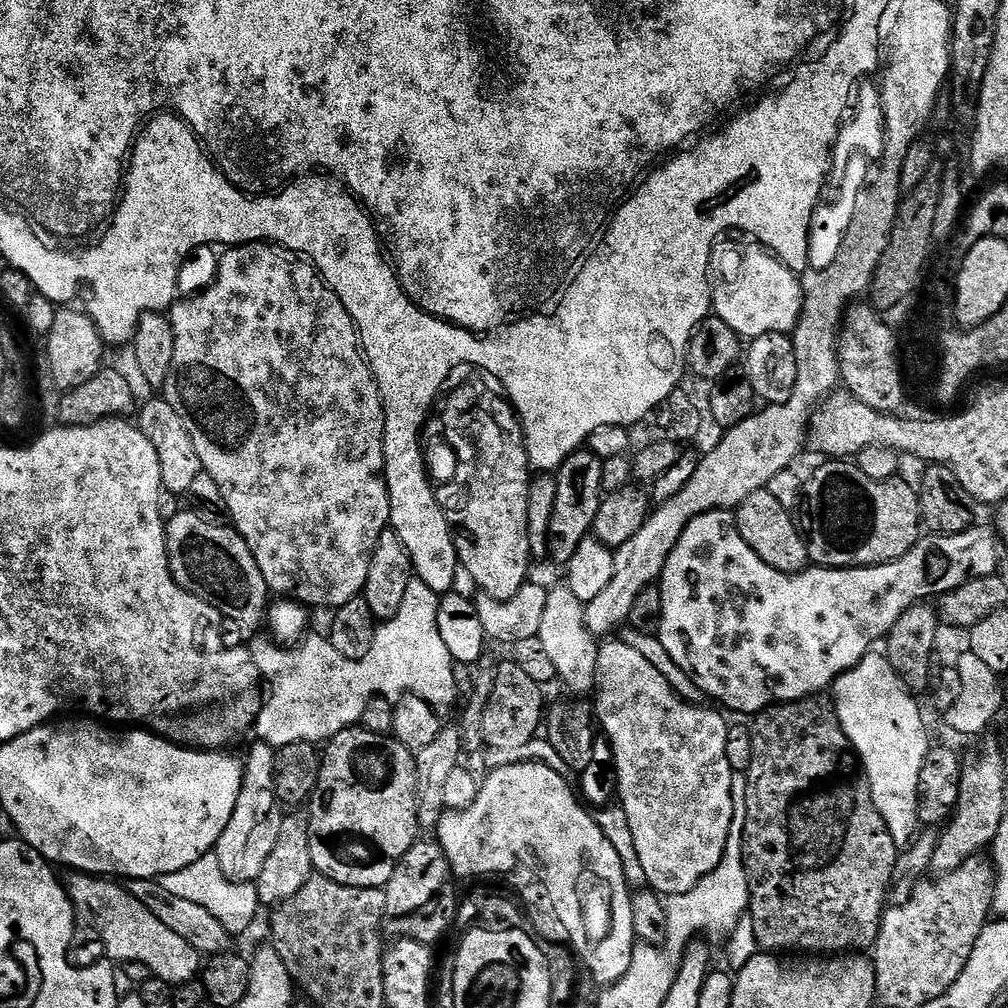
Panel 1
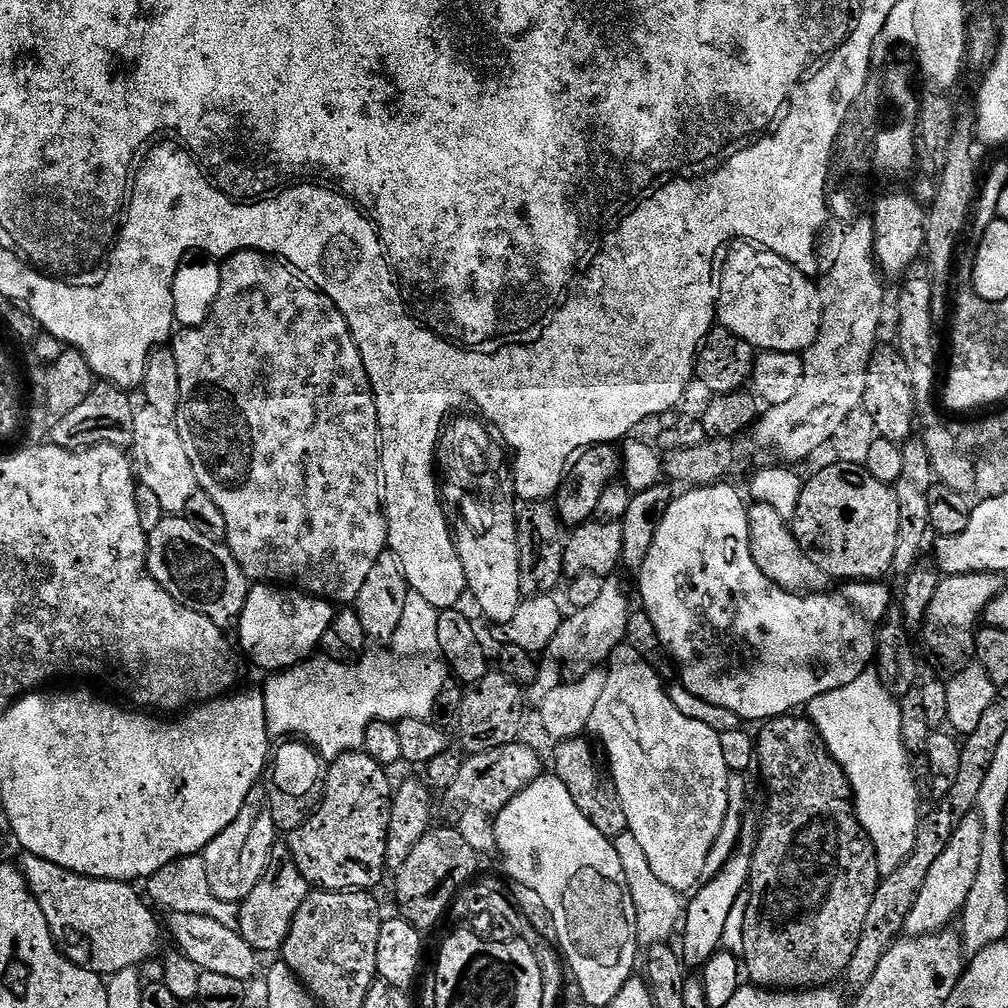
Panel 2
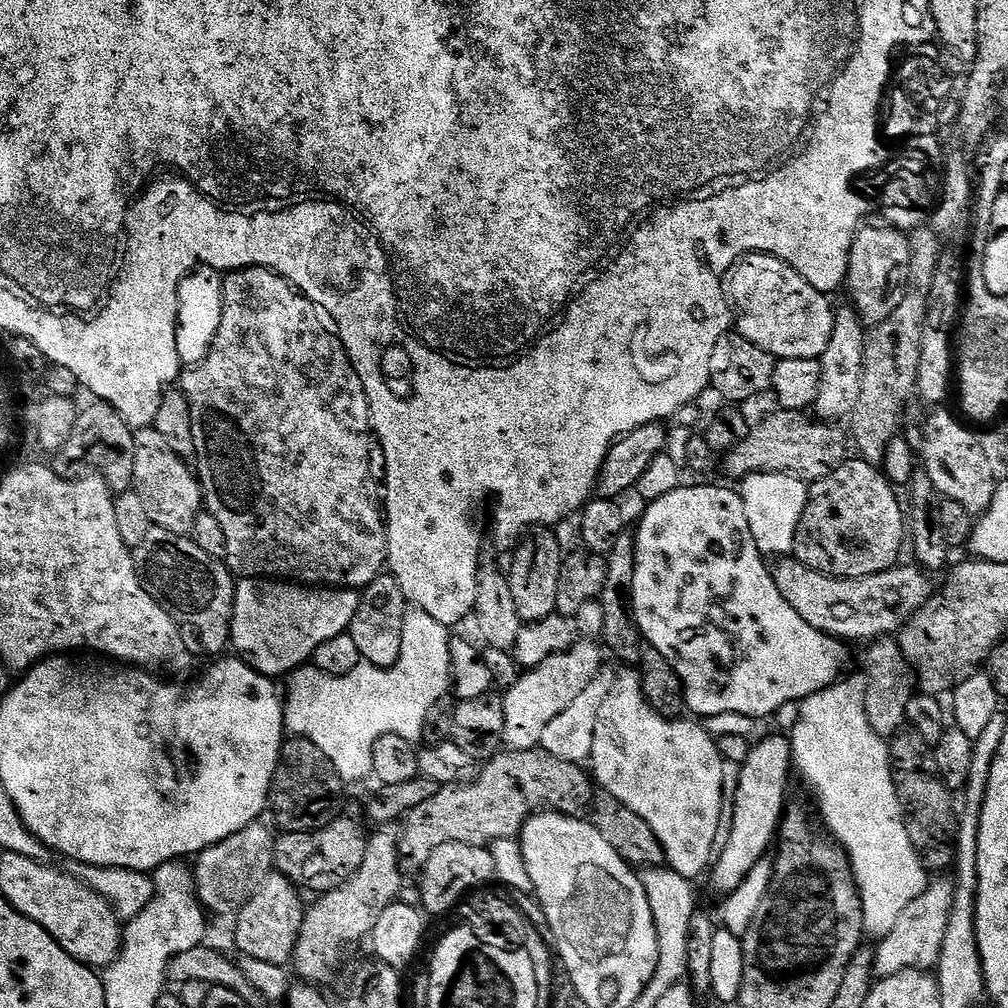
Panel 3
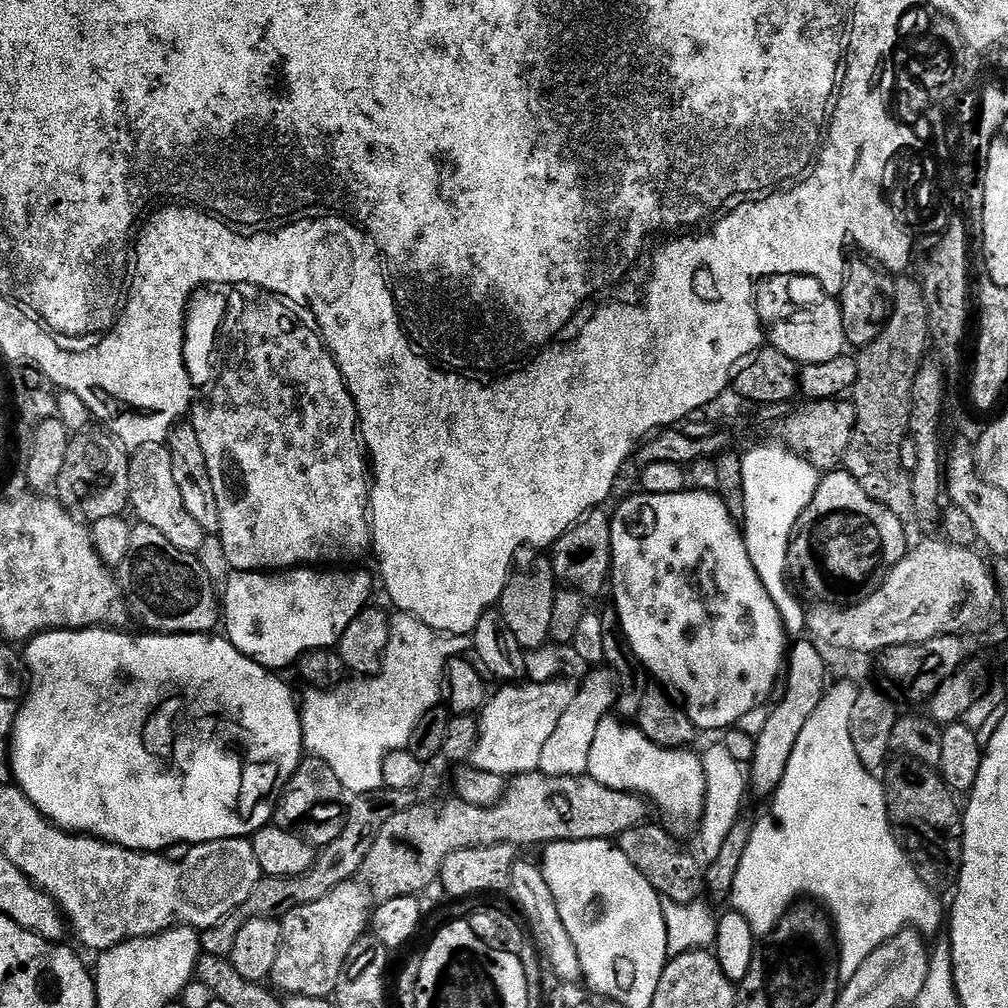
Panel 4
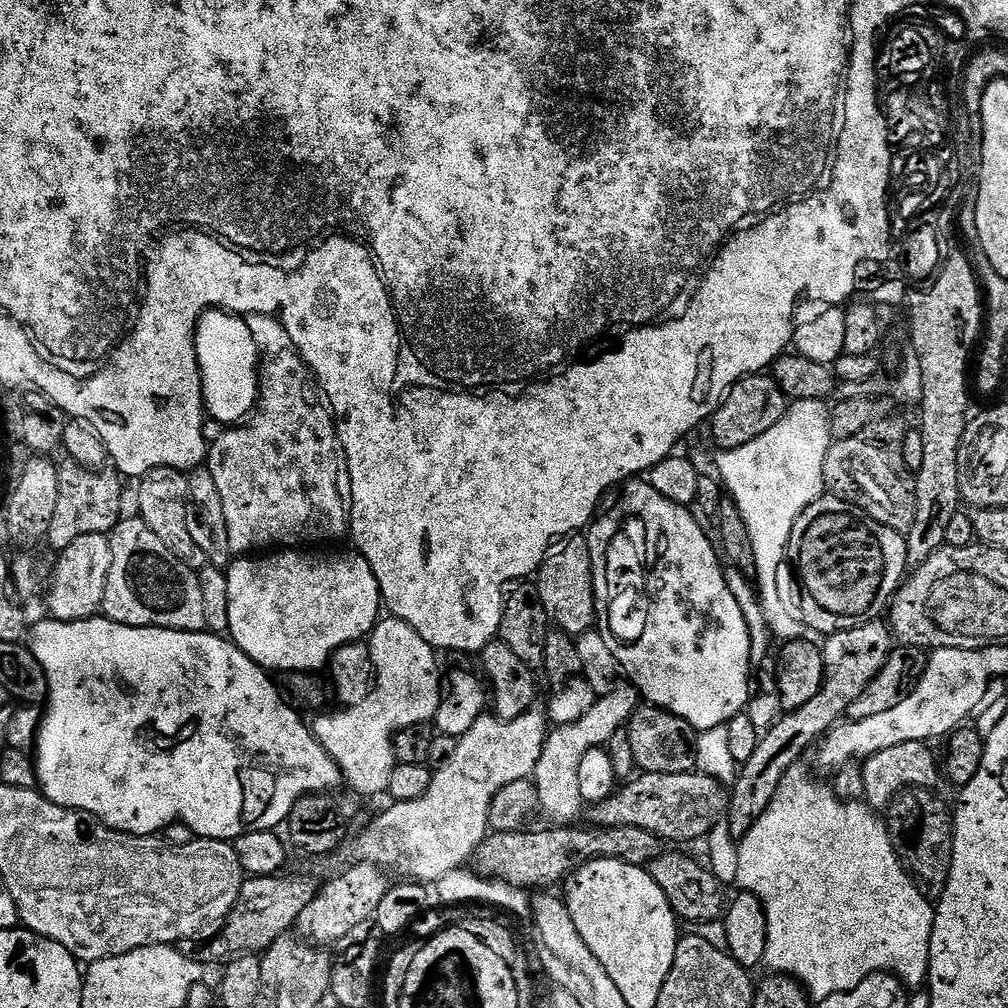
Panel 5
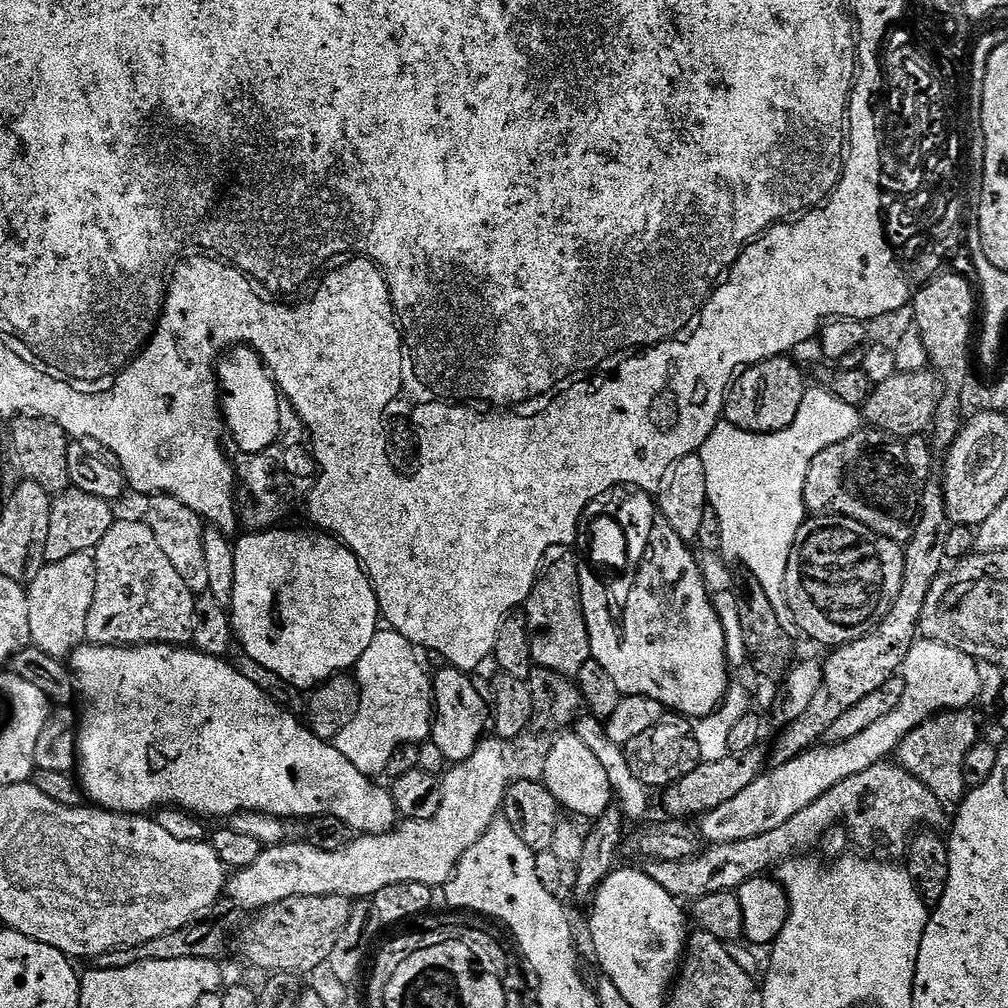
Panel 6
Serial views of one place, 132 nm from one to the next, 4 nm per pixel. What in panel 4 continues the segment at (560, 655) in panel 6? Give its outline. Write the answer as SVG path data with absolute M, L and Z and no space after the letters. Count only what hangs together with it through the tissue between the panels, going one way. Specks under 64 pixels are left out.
M604 510L588 512L566 534L556 539L550 549L550 559L557 581L564 588L574 588L581 596L591 598L610 584L612 571L612 521Z

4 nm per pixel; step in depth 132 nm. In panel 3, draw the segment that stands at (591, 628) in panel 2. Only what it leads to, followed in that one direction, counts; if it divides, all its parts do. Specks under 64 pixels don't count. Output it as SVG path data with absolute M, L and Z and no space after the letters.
M580 638L562 654L546 658L537 668L521 671L516 680L503 693L505 706L505 730L503 743L509 749L521 752L540 748L542 730L574 703L574 698L594 682L594 678L605 667L606 652L595 639Z

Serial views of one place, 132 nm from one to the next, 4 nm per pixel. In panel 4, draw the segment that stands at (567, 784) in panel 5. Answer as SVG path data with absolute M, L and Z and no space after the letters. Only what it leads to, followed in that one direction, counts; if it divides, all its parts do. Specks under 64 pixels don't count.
M596 666L589 671L585 680L579 681L566 714L558 722L554 734L542 749L542 762L539 771L548 776L582 776L588 771L590 750L594 746L594 734L598 726L617 707L618 679L608 666Z

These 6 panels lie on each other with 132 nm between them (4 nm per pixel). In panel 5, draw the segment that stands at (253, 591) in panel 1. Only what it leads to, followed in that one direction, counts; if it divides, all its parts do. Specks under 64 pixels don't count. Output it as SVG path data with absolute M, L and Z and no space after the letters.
M139 518L121 519L108 537L113 561L106 578L102 612L108 619L135 628L165 628L179 632L203 632L206 609L202 602L202 586L197 569L186 566L170 550L162 538Z

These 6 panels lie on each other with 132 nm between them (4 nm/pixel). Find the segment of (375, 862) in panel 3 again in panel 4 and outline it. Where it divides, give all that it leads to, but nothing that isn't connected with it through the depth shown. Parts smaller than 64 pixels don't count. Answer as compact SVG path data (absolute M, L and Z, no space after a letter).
M355 879L330 890L330 894L326 894L326 898L318 898L318 902L310 902L284 913L280 920L282 938L270 977L271 983L276 983L275 987L289 996L319 1000L331 997L344 973L348 955L369 928L370 896L363 883Z

